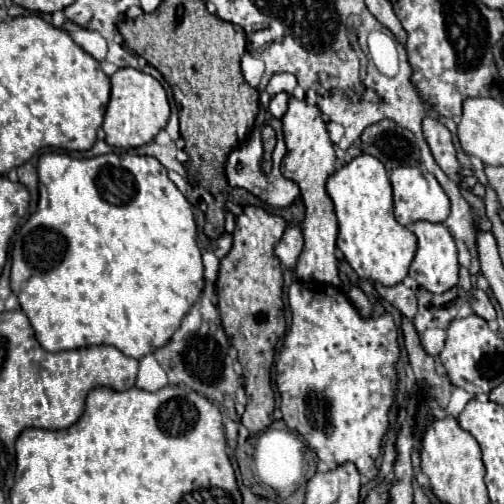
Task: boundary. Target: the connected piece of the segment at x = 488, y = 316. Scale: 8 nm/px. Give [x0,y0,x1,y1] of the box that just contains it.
[471,286,495,320]

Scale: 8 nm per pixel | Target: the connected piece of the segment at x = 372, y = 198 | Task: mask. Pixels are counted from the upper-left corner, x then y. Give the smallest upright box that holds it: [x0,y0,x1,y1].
[327,154,417,286]

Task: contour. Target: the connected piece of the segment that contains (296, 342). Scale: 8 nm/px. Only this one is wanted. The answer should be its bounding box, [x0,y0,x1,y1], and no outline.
[275,280,397,480]

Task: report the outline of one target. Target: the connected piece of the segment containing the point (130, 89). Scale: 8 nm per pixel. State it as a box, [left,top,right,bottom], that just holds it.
[105,68,169,148]

